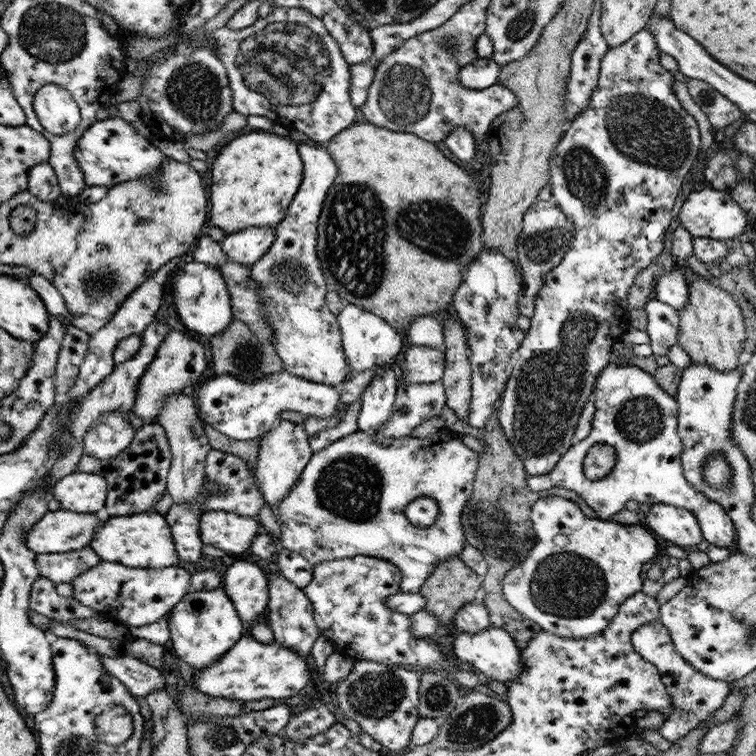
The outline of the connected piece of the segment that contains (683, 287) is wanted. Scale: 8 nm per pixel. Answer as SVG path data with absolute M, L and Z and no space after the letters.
M682 269L668 273L660 270L657 275L654 296L660 302L666 302L676 310L682 310L689 299L689 284L684 279Z

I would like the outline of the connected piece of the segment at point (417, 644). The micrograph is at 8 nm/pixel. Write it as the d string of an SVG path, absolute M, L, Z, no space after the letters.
M362 555L320 562L314 566L312 580L303 589L303 592L312 604L313 618L321 631L320 635L332 642L335 653L356 661L372 660L372 662L386 665L403 664L411 669L424 669L432 664L448 666L448 656L443 654L443 650L440 650L436 637L414 638L410 615L394 612L384 604L388 597L400 591L401 575L400 569L390 561Z

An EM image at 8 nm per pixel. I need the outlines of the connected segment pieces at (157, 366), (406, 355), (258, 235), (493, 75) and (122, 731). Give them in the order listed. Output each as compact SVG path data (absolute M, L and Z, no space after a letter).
M172 331L168 333L166 340L160 345L155 360L151 362L139 382L139 394L137 395L139 398L135 402L132 414L142 418L145 423L156 423L165 398L174 395L174 393L184 392L184 388L194 384L202 376L204 370L206 370L206 358L204 358L202 344L192 340L184 332Z
M409 346L401 355L404 380L410 384L434 384L445 371L445 354L436 347Z
M251 226L232 234L226 234L221 244L228 259L253 265L256 261L261 261L271 246L275 244L275 234L274 226Z
M478 59L460 72L460 83L472 91L489 90L498 82L503 66L490 59Z
M114 705L95 718L94 726L99 734L100 742L111 745L125 743L133 736L134 721L125 706Z

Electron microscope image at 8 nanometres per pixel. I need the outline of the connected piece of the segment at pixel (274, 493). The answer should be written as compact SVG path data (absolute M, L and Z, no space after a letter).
M280 417L276 424L258 440L260 445L255 478L265 502L272 507L280 504L295 488L295 484L304 473L313 452L309 438L306 438L306 432L300 426L292 428L292 421L283 417Z

